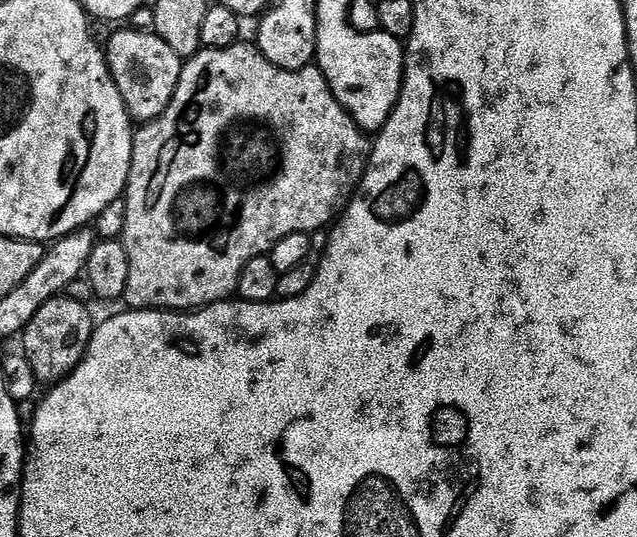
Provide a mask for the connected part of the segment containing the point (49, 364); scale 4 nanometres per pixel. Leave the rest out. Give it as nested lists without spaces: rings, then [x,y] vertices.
[[[58,295],[51,297],[33,315],[32,321],[21,333],[21,340],[23,339],[23,353],[37,380],[58,383],[82,363],[91,336],[97,328],[97,321],[91,318],[91,311],[88,306],[77,303],[77,299]]]

